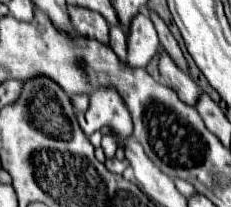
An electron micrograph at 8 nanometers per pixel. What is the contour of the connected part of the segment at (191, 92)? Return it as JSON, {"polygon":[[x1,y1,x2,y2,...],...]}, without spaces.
{"polygon":[[165,52,159,54,159,74,161,74,163,82,165,82,171,90,175,90,183,102,195,106,195,102,197,102,197,98,199,98,199,94,201,94,201,92,199,92,199,86,191,80,189,74,181,72,181,70,175,66,175,62,171,60,171,56,165,54]]}

